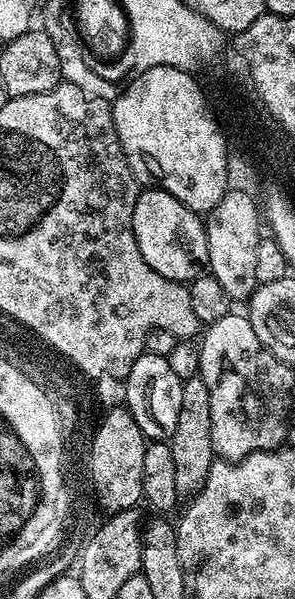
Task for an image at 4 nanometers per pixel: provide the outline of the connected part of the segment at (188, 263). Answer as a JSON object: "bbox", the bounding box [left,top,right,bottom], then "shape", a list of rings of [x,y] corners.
{"bbox":[132,187,208,283],"shape":[[[157,187],[143,188],[132,211],[132,232],[144,263],[148,263],[152,271],[160,271],[164,279],[189,283],[203,276],[208,265],[206,222],[184,207],[176,195],[168,195],[168,191]]]}

